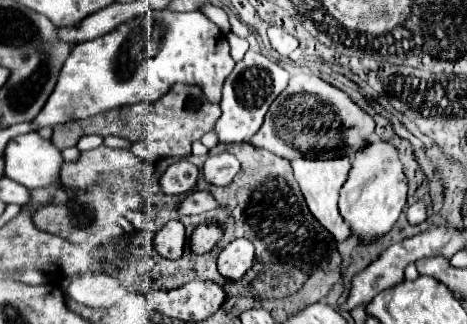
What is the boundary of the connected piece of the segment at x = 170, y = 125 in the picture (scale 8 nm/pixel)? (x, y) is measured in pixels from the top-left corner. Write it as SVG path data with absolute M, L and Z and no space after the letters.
M176 85L172 91L162 97L156 103L142 103L142 105L130 105L126 109L116 109L112 113L100 113L92 119L82 121L70 121L64 125L54 127L52 143L62 151L66 147L76 147L78 139L84 135L118 135L128 141L146 141L148 149L156 157L190 157L192 143L200 139L204 133L212 131L218 117L220 117L220 105L210 103L202 89L198 85Z

